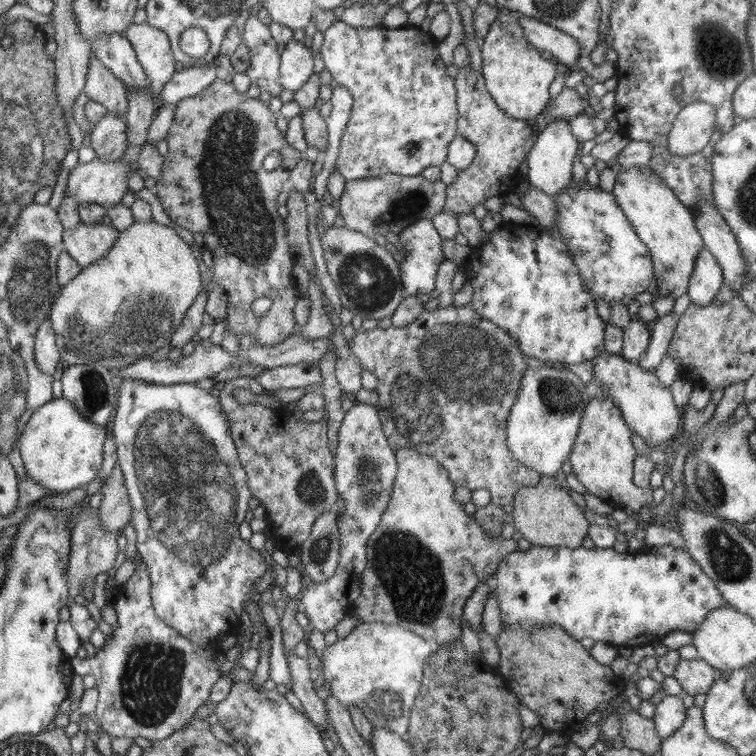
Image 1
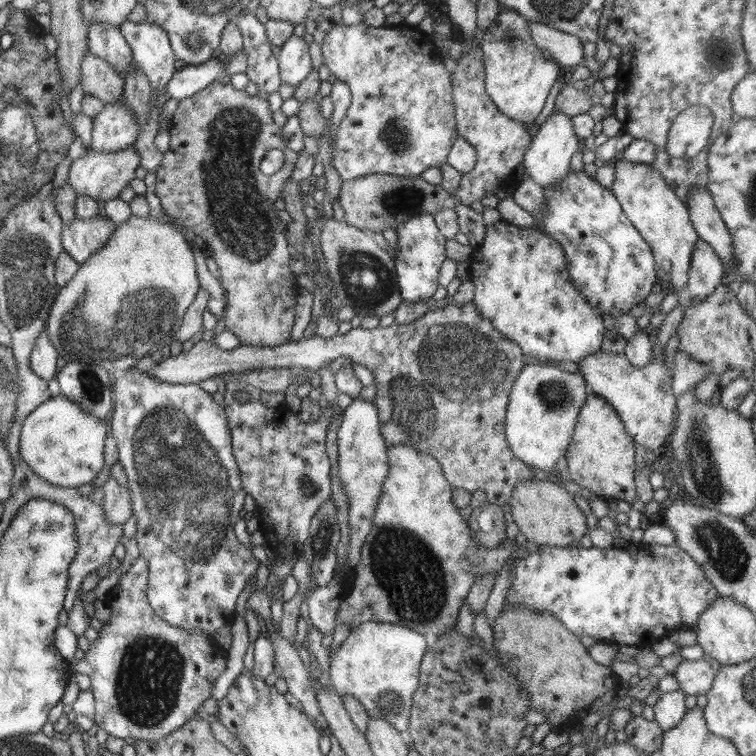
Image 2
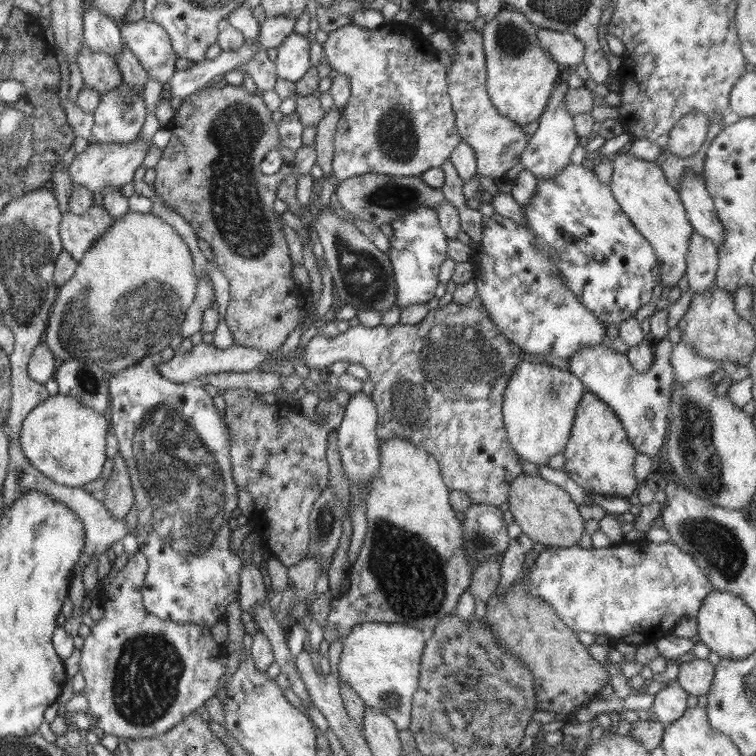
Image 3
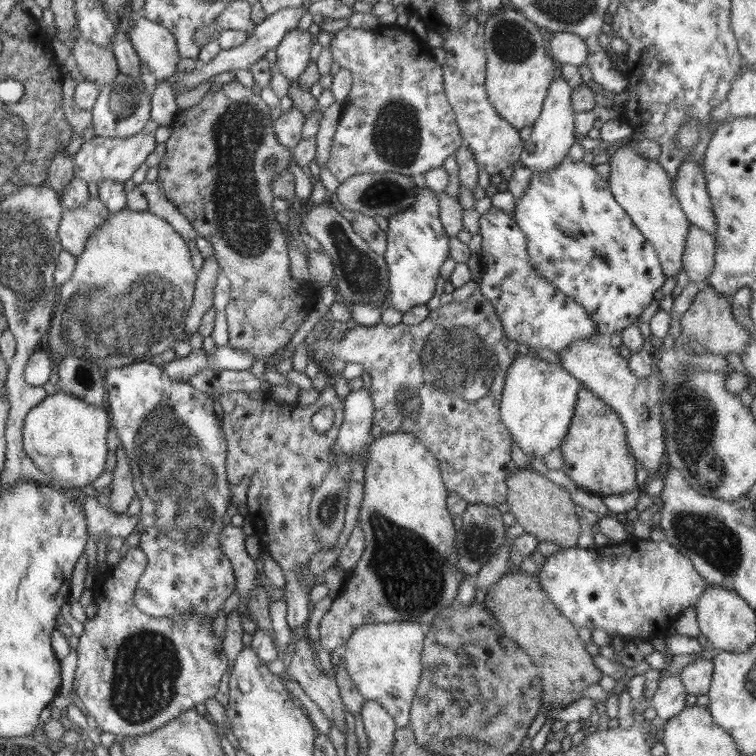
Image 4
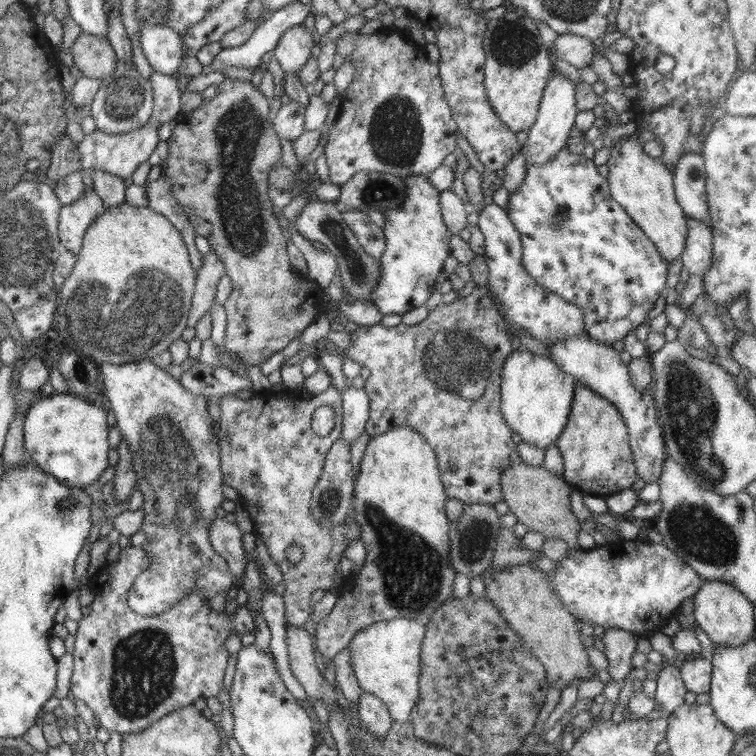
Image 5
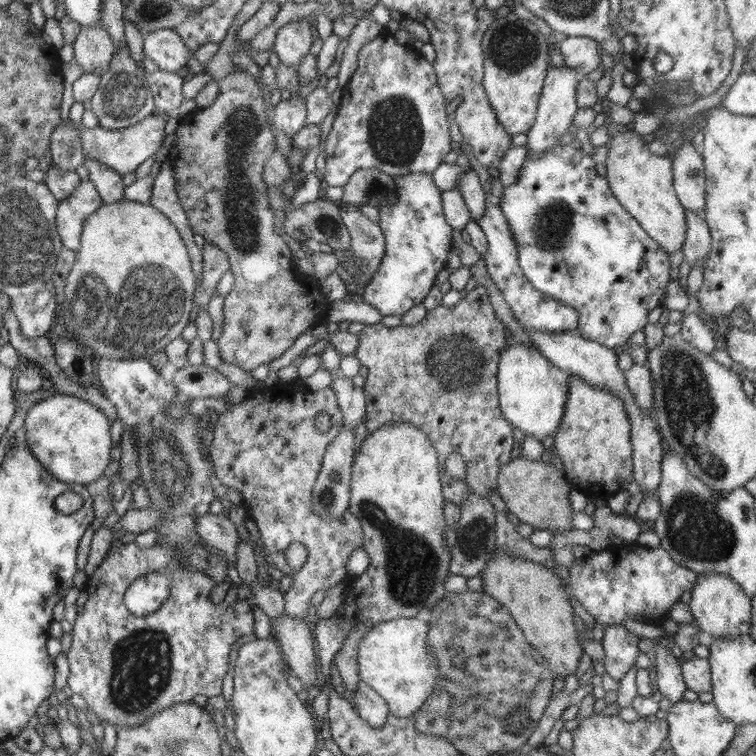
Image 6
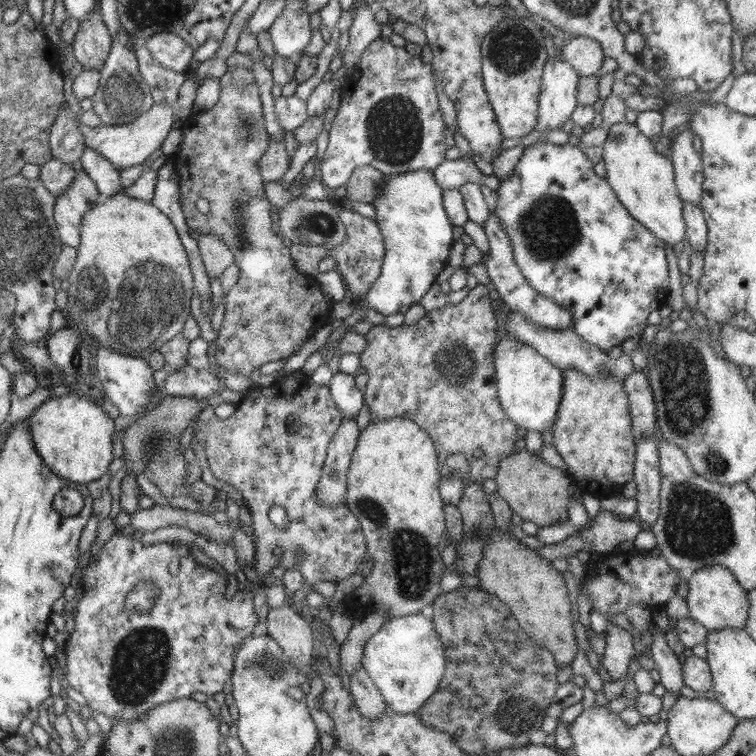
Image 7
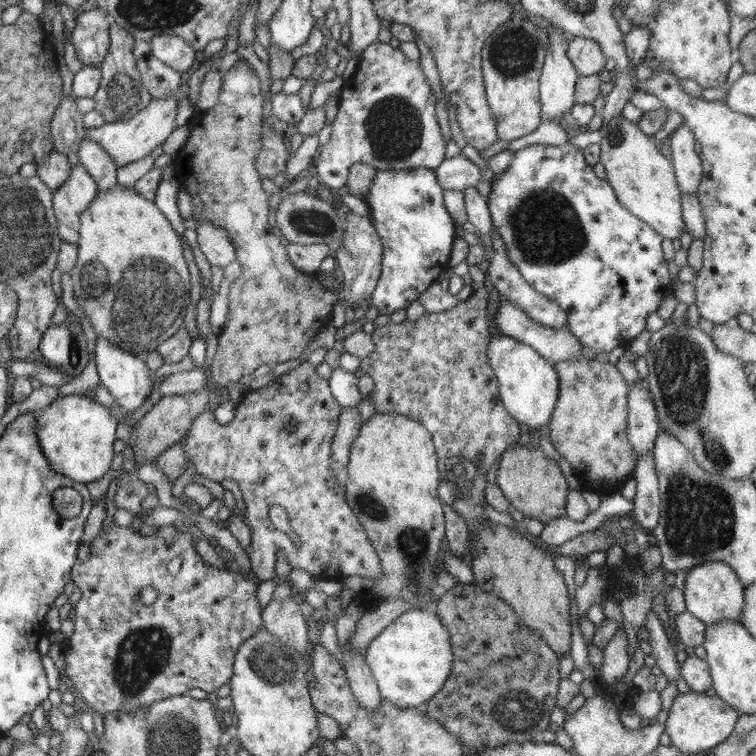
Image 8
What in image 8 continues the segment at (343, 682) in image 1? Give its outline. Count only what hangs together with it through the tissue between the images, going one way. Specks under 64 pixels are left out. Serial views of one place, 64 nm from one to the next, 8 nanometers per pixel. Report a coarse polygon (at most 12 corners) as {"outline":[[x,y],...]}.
{"outline":[[406,611],[364,656],[384,700],[423,708],[452,671],[442,621]]}

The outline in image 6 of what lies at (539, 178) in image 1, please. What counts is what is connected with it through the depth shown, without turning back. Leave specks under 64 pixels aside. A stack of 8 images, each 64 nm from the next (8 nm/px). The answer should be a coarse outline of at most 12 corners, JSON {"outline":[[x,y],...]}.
{"outline":[[547,68],[528,155],[573,130],[579,75]]}

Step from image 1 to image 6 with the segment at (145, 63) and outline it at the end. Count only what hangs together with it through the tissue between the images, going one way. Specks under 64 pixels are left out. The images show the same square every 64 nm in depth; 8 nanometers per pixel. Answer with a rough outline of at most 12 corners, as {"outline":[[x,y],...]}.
{"outline":[[169,28],[144,36],[143,51],[160,70],[183,69],[192,53]]}

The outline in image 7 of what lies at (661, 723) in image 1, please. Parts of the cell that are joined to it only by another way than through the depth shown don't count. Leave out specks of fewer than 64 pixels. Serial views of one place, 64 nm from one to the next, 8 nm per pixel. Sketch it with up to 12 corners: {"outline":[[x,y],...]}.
{"outline":[[655,626],[650,652],[660,684],[679,697],[683,665]]}

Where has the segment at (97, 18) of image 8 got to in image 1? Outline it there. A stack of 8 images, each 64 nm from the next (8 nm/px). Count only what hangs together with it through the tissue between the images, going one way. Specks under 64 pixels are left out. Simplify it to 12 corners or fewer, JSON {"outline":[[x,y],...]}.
{"outline":[[91,56],[84,93],[124,115],[127,88]]}

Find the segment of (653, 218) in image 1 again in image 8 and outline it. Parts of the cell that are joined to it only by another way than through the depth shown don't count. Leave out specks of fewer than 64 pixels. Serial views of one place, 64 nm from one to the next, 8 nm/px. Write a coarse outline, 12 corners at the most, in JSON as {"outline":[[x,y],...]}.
{"outline":[[622,115],[600,162],[620,205],[674,241],[686,228],[670,159]]}

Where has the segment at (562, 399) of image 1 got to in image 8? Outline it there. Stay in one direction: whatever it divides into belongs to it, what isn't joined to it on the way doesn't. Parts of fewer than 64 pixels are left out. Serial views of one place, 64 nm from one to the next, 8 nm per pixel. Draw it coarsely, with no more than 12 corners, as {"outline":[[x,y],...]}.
{"outline":[[498,332],[486,356],[510,416],[537,430],[559,393],[554,364]]}

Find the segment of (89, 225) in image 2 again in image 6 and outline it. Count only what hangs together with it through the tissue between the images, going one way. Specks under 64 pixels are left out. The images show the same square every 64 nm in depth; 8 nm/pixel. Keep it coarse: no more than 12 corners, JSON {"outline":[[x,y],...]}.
{"outline":[[89,180],[60,201],[63,247],[80,251],[84,222],[102,204]]}

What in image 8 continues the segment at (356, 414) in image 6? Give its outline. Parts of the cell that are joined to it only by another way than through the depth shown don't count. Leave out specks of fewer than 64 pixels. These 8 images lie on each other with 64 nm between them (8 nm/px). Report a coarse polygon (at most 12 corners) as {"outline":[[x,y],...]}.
{"outline":[[337,365],[327,380],[343,409],[357,408],[363,398],[358,374]]}

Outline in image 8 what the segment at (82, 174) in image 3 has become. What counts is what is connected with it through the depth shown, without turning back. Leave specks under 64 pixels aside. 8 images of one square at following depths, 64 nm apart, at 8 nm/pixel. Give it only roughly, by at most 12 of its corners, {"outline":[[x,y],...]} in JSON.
{"outline":[[178,92],[86,135],[122,167],[178,127]]}

